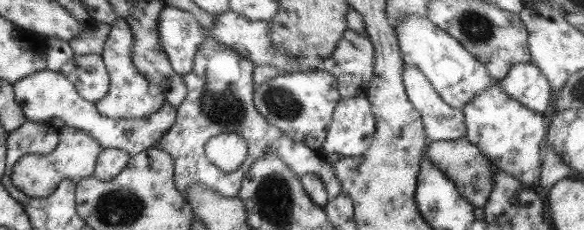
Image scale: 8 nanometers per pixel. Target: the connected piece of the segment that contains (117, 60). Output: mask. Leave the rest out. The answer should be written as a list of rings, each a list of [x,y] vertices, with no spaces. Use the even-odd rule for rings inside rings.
[[[118,17],[110,24],[110,34],[105,42],[103,53],[101,53],[110,77],[110,86],[105,97],[96,103],[96,108],[104,117],[117,120],[145,119],[145,117],[155,113],[166,102],[162,89],[147,81],[131,61],[133,42],[134,37],[131,28],[125,19]]]

